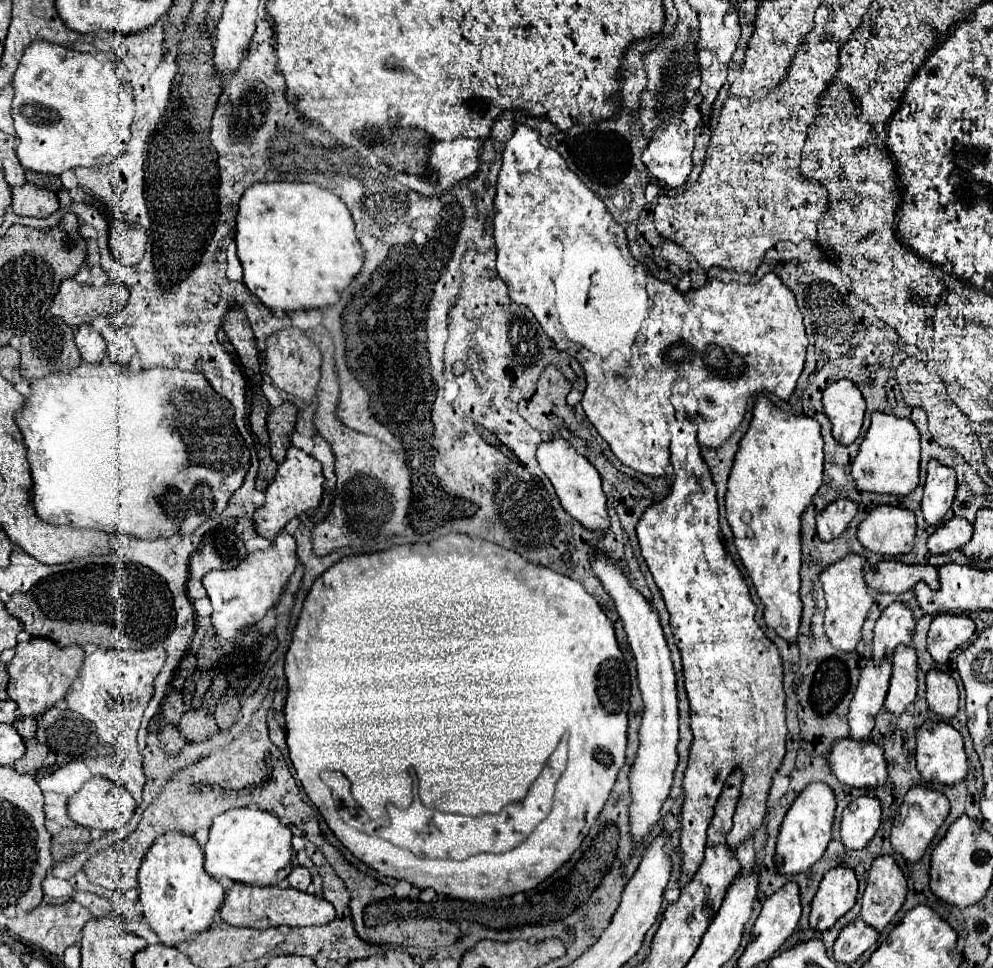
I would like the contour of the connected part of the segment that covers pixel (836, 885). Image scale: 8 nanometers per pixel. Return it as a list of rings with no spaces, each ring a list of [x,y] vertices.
[[[830,869],[812,899],[810,927],[818,933],[828,931],[840,917],[844,917],[856,903],[858,881],[852,869]]]

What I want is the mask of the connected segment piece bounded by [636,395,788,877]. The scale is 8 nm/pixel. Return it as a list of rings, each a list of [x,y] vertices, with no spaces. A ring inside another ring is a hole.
[[[682,395],[674,397],[674,405],[676,421],[670,425],[670,463],[674,467],[674,485],[672,491],[660,503],[644,511],[644,517],[640,519],[636,533],[642,557],[646,559],[646,565],[654,575],[654,581],[670,613],[670,627],[674,633],[676,647],[682,653],[686,693],[690,699],[690,725],[694,741],[690,747],[690,761],[684,775],[684,803],[680,813],[680,875],[694,877],[694,873],[700,867],[700,861],[704,859],[706,829],[714,817],[714,807],[724,789],[724,781],[730,777],[730,773],[734,773],[734,769],[742,769],[744,779],[734,813],[734,827],[726,837],[728,847],[734,851],[736,845],[742,845],[762,825],[762,819],[766,815],[768,791],[786,753],[788,731],[784,707],[786,693],[782,685],[782,659],[778,655],[776,645],[764,635],[764,631],[754,621],[756,605],[750,599],[748,585],[744,583],[732,557],[726,553],[722,545],[722,533],[718,527],[716,487],[712,483],[708,465],[700,457],[700,447],[696,441],[696,421],[686,419],[686,411],[696,415],[696,405],[688,403],[688,399]]]

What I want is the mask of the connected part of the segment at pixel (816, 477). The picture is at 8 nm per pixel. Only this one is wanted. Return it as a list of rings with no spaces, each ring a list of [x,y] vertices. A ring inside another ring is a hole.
[[[760,395],[754,405],[754,417],[750,429],[740,441],[740,449],[734,457],[734,465],[728,477],[726,491],[726,519],[734,533],[734,545],[738,555],[756,587],[758,597],[764,603],[764,623],[774,629],[782,639],[796,643],[798,629],[802,619],[802,601],[800,601],[800,567],[802,567],[802,543],[800,543],[800,523],[802,513],[812,503],[816,491],[822,485],[822,437],[818,421],[804,415],[790,415],[774,407],[774,403]],[[748,513],[750,521],[744,521],[742,515]]]

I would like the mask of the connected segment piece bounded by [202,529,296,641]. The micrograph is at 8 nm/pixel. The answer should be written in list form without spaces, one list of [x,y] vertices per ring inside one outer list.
[[[282,529],[268,549],[248,553],[246,559],[240,561],[234,569],[214,569],[206,573],[202,583],[212,601],[212,625],[216,627],[216,633],[226,641],[234,641],[238,637],[238,629],[260,621],[266,615],[266,611],[276,605],[284,585],[294,573],[294,567],[296,541]]]

